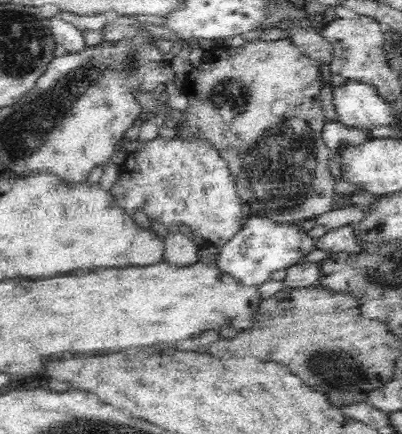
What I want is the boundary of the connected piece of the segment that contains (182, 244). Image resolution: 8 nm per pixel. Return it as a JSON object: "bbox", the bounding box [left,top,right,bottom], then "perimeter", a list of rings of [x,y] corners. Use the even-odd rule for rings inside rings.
{"bbox":[161,232,198,268],"perimeter":[[[181,232],[169,233],[164,239],[161,262],[175,268],[186,268],[198,262],[198,250],[191,238]]]}

